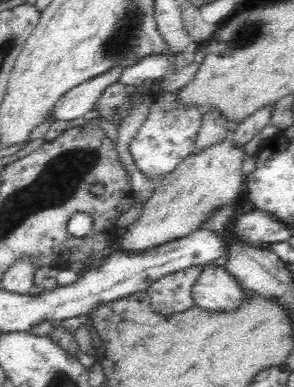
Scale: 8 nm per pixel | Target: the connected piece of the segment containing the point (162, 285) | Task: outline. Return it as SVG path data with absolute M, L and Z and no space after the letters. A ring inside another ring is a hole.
M201 266L185 268L169 275L161 276L145 290L149 295L152 308L163 315L184 312L194 306L190 288L200 276Z

